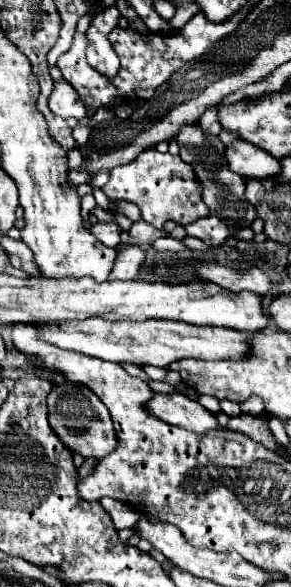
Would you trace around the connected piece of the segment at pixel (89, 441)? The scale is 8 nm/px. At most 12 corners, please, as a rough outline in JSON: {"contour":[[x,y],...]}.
{"contour":[[82,384],[48,394],[48,420],[74,428],[74,452],[100,460],[118,448],[108,410]]}

